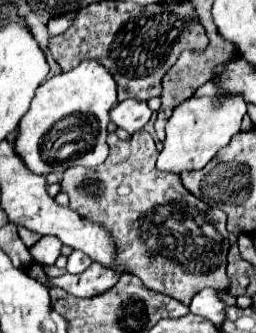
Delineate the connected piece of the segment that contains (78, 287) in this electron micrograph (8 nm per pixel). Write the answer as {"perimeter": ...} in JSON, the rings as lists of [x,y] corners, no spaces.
{"perimeter":[[[93,261],[83,273],[65,273],[61,277],[49,277],[47,281],[75,297],[91,297],[103,293],[103,289],[109,289],[109,285],[113,285],[115,279],[119,279],[119,273]]]}

